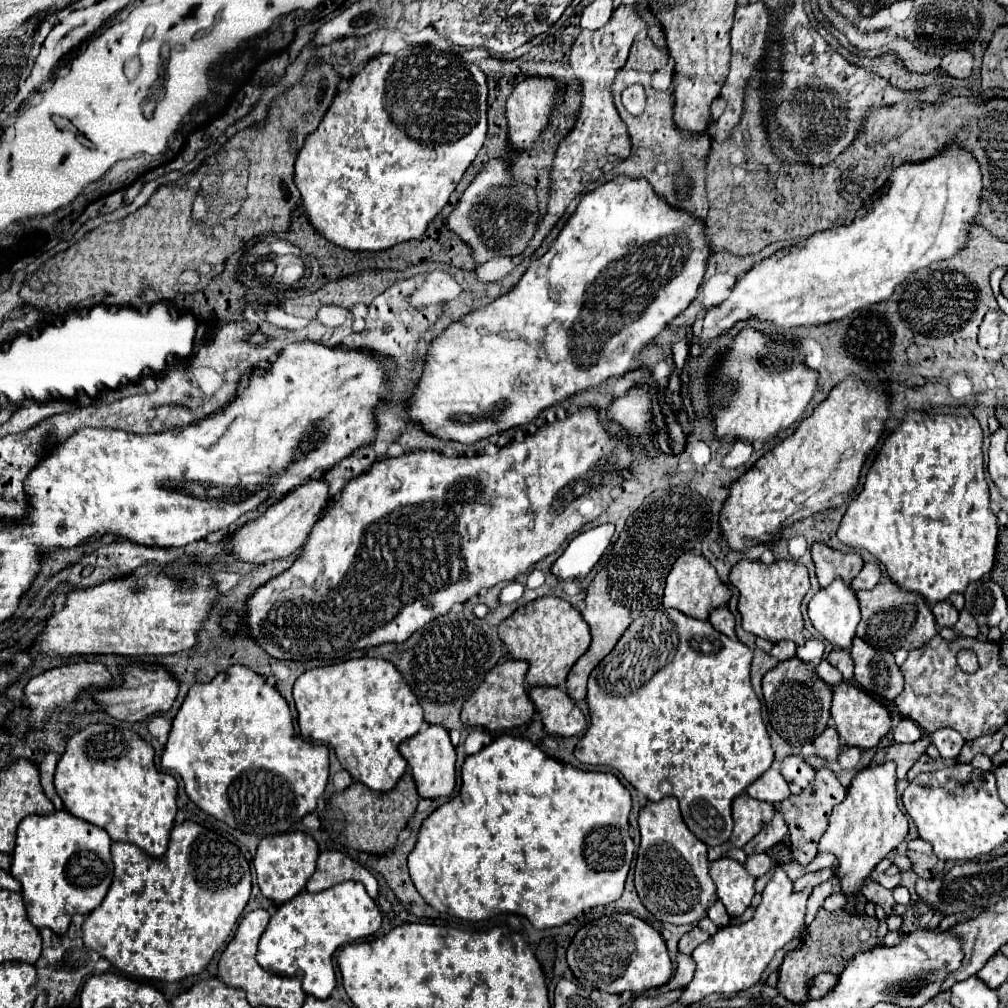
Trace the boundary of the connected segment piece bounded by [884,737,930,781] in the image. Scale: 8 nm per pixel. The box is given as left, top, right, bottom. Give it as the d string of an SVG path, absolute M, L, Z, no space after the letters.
M922 737L922 739L914 741L914 743L896 743L896 745L890 745L886 749L884 761L894 761L896 763L896 779L898 781L906 779L908 769L926 751L928 745L930 745L930 739L928 737Z

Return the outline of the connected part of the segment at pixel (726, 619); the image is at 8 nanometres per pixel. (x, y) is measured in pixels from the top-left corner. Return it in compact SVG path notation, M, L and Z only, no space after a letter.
M718 607L712 615L710 615L710 623L720 631L720 633L726 633L730 639L736 639L736 621L734 621L734 615L728 611L728 607Z

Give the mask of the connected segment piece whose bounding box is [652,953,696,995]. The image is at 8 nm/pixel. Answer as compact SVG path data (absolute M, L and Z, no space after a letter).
M678 953L676 963L676 969L670 983L666 983L666 985L662 985L658 987L658 989L652 989L654 995L662 995L662 993L666 993L666 991L686 986L686 983L692 980L694 969L696 969L692 957L690 957L690 955L684 955L684 953Z

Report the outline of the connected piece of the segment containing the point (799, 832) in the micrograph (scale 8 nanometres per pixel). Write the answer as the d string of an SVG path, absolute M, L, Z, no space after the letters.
M820 769L816 771L816 781L812 781L812 785L808 785L808 789L804 789L804 793L800 795L790 795L786 801L780 803L780 813L784 815L786 823L788 823L788 831L790 831L790 839L792 839L792 859L800 865L810 865L816 857L816 847L818 841L822 837L822 833L828 827L828 817L834 809L834 805L842 803L846 797L846 789L840 785L840 781L836 779L836 775L830 769Z

